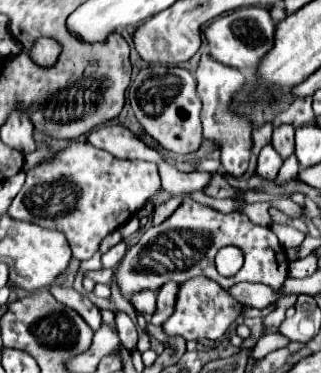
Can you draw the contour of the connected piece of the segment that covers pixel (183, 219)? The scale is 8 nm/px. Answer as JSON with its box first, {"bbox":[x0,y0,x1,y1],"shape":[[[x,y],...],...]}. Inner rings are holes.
{"bbox":[117,197,289,297],"shape":[[[183,197],[183,205],[165,223],[147,229],[139,243],[127,251],[117,271],[117,283],[123,297],[145,289],[159,291],[161,285],[165,285],[167,281],[185,283],[199,275],[217,281],[223,289],[229,289],[231,285],[241,281],[265,283],[277,289],[285,283],[289,275],[287,267],[289,261],[285,257],[285,249],[279,245],[275,233],[269,227],[251,223],[247,215],[239,211],[223,215],[211,207],[191,201],[189,197]],[[225,245],[239,247],[245,257],[245,265],[241,267],[241,271],[229,279],[219,275],[215,269],[215,255]]]}

